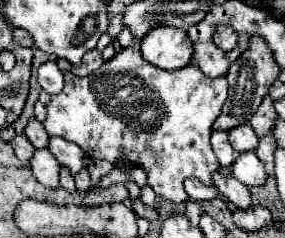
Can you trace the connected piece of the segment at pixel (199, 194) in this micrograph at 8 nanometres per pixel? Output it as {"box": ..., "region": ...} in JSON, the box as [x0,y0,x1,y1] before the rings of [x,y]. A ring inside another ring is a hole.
{"box":[184,178,218,200],"region":[[[186,178],[184,180],[184,188],[186,188],[186,194],[190,200],[212,200],[212,198],[218,198],[218,190],[212,188],[212,186],[204,186],[198,178]]]}

